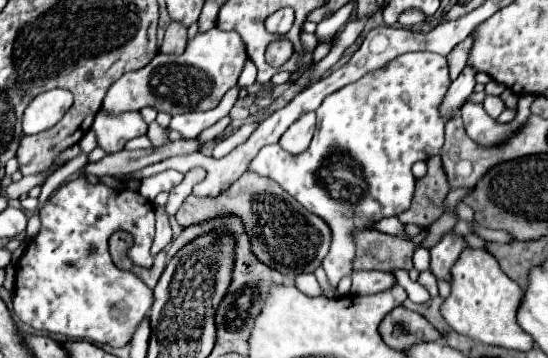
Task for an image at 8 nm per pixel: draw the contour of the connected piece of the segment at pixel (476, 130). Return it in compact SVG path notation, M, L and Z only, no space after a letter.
M520 99L518 103L518 115L510 123L498 123L492 119L480 103L466 103L460 111L464 119L464 129L472 141L476 141L482 147L498 147L506 143L506 139L512 139L528 121L528 103Z

